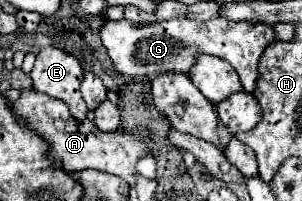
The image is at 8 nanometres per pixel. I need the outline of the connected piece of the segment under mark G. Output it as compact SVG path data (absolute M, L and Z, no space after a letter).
M174 18L168 22L154 22L148 26L132 24L128 20L104 20L100 28L100 40L120 74L138 78L154 76L158 72L184 72L188 74L192 60L198 52L224 58L238 72L242 90L252 92L258 78L258 60L264 48L274 42L272 26L256 22L232 22L212 18L208 22L192 22L186 18Z

